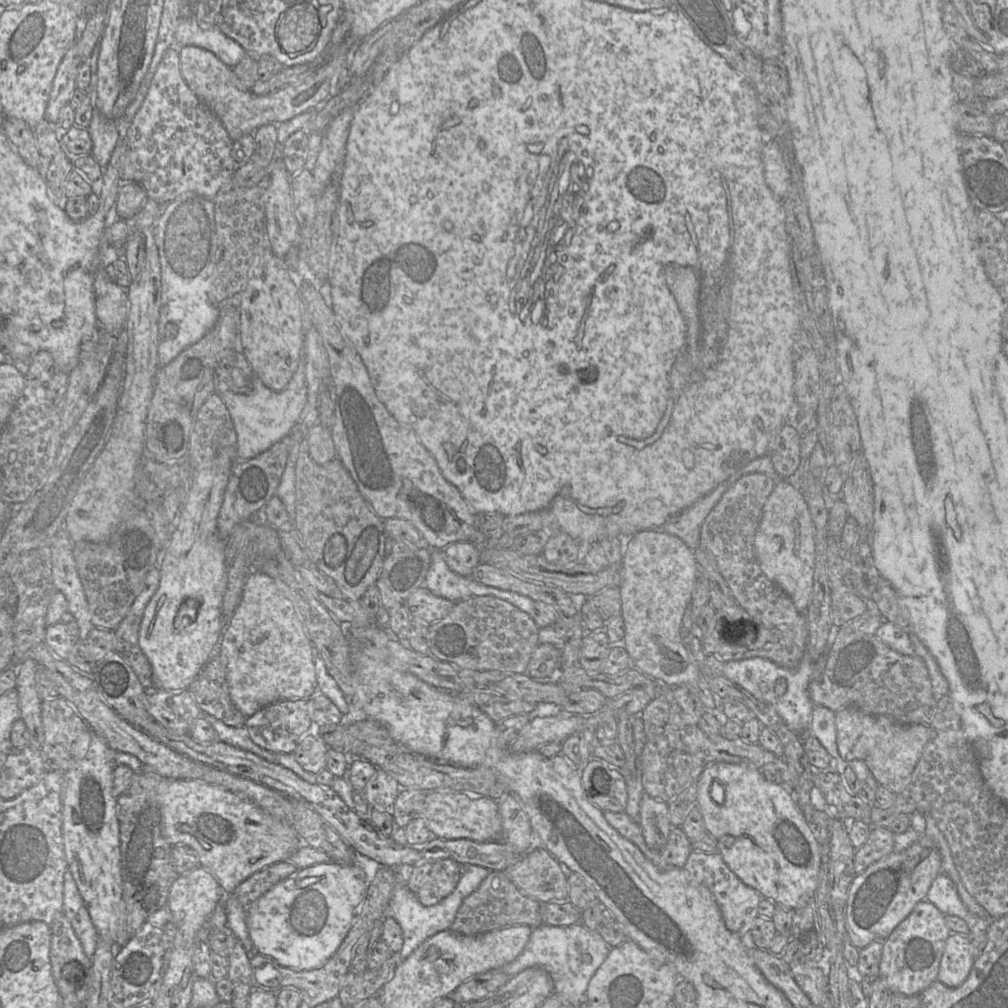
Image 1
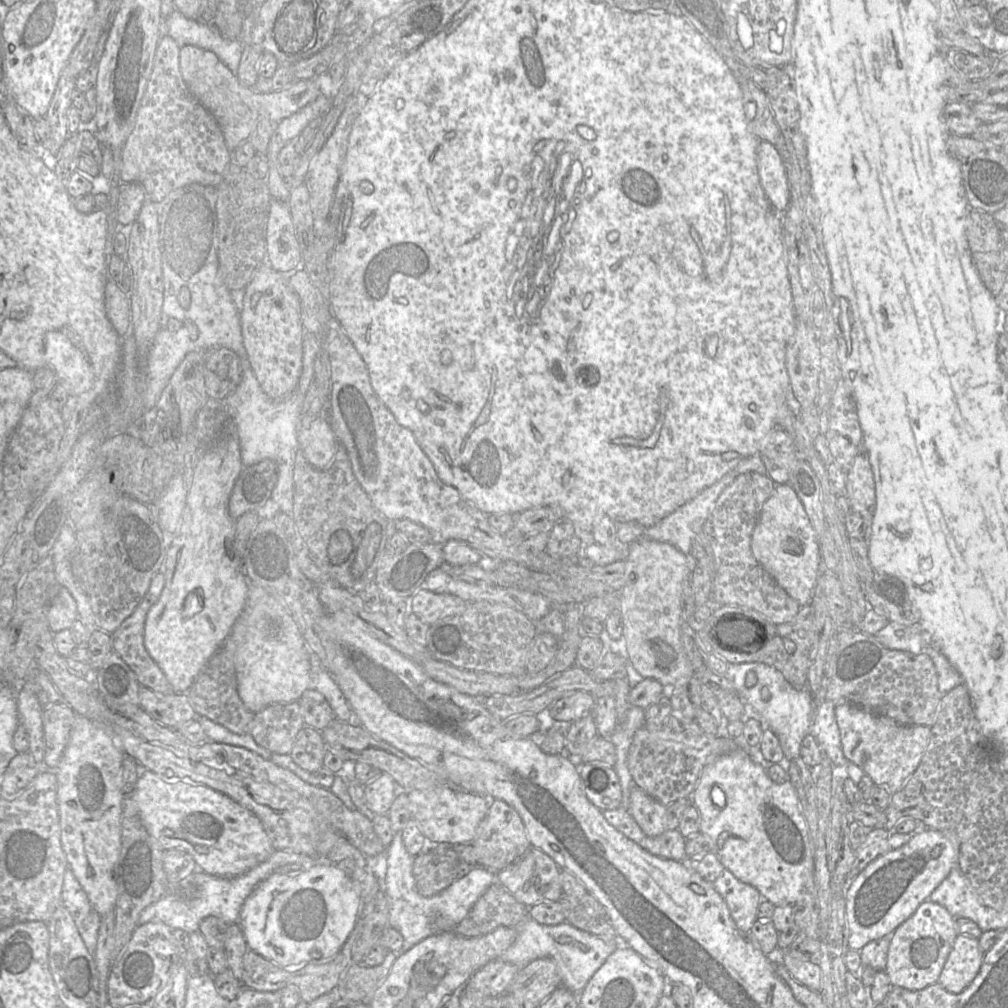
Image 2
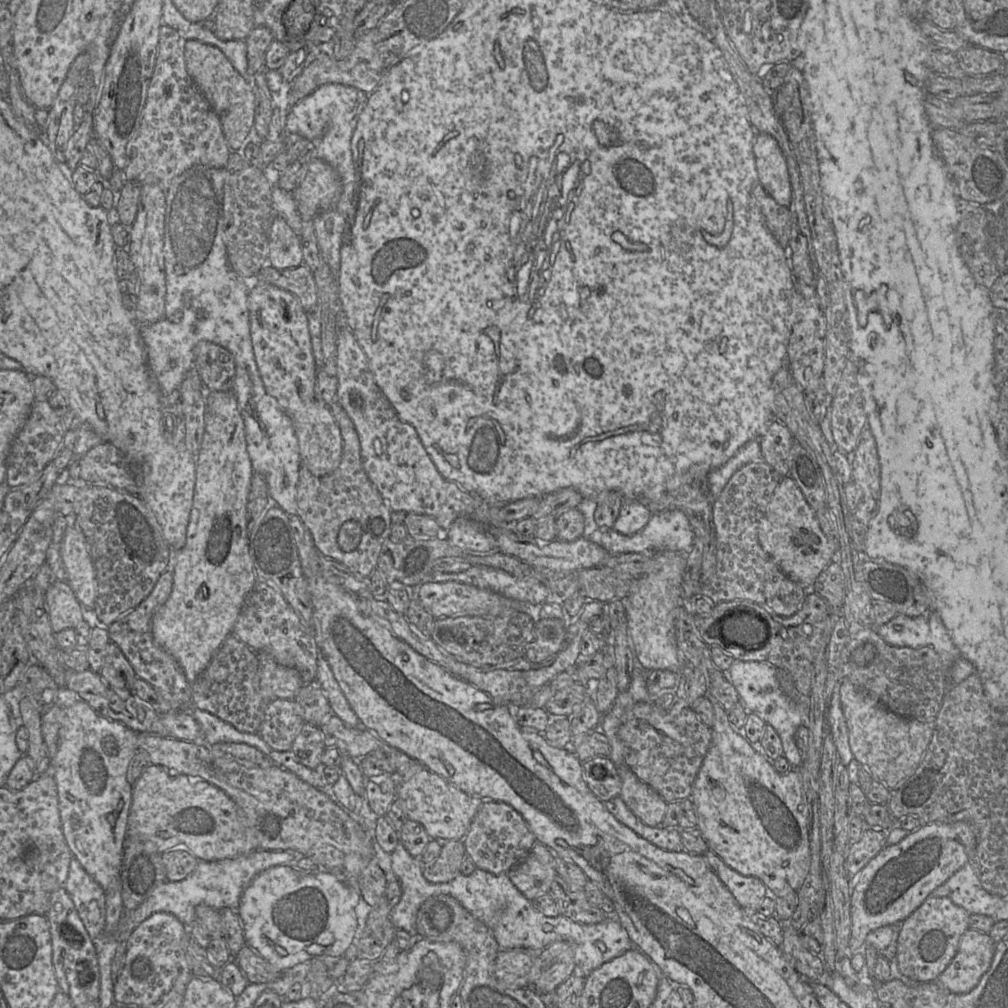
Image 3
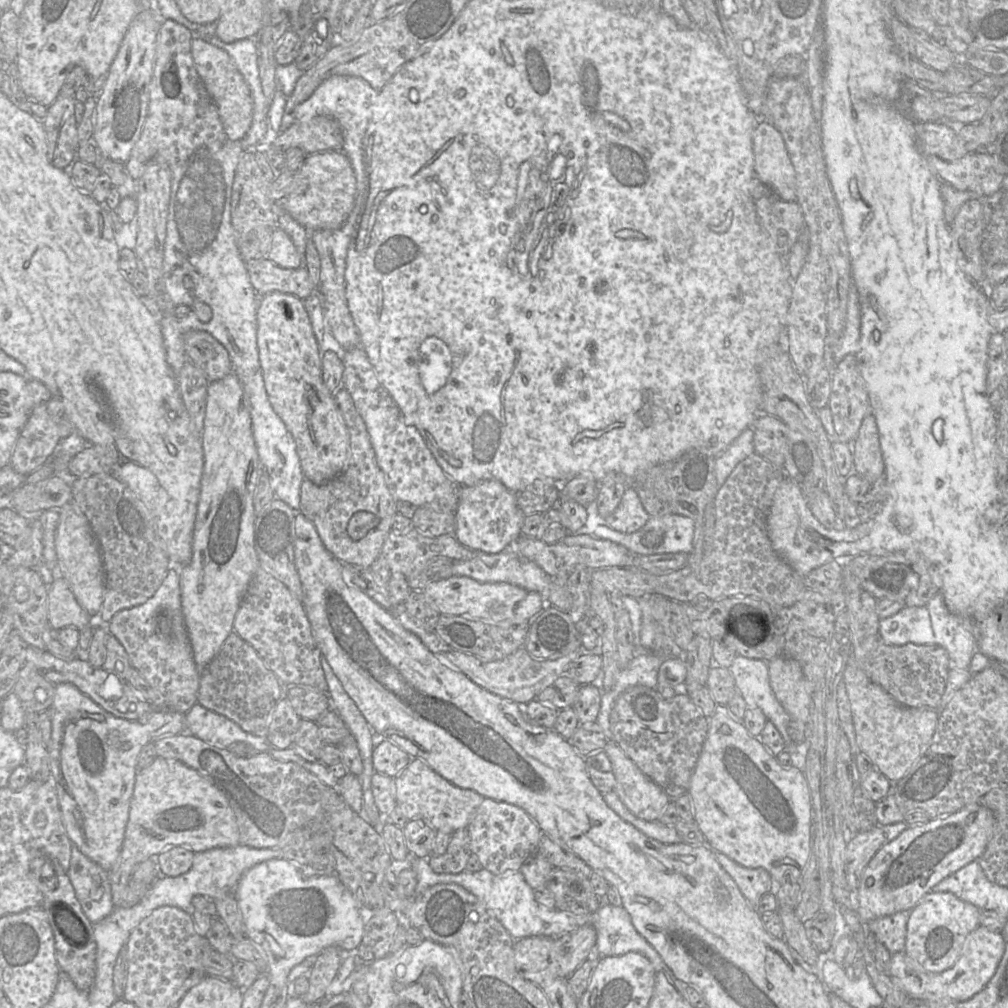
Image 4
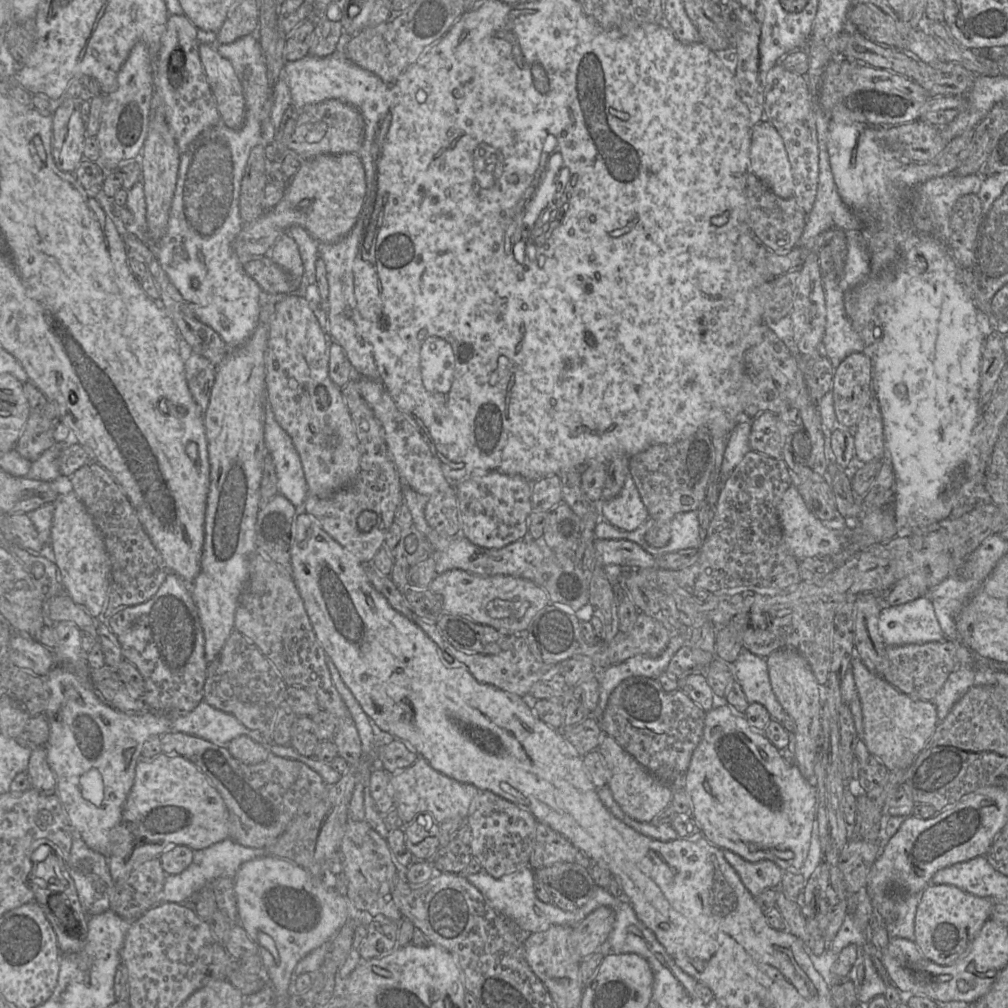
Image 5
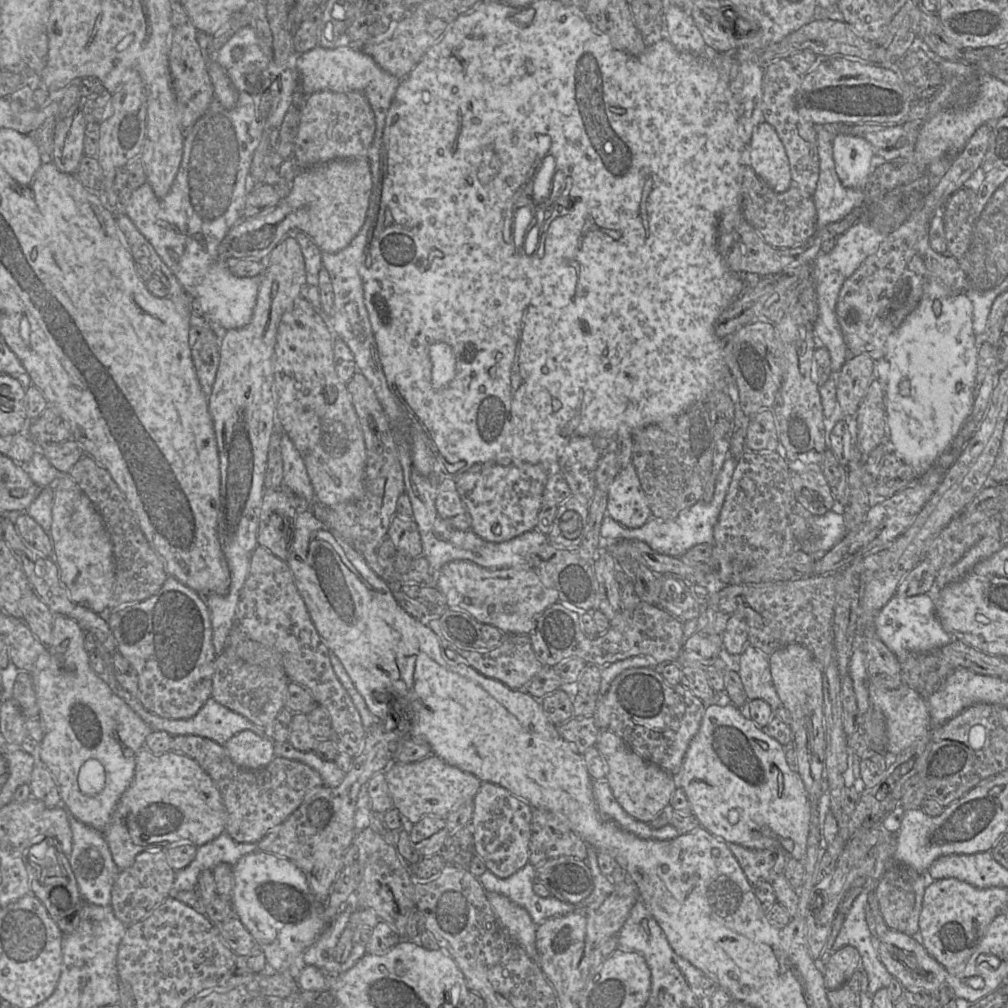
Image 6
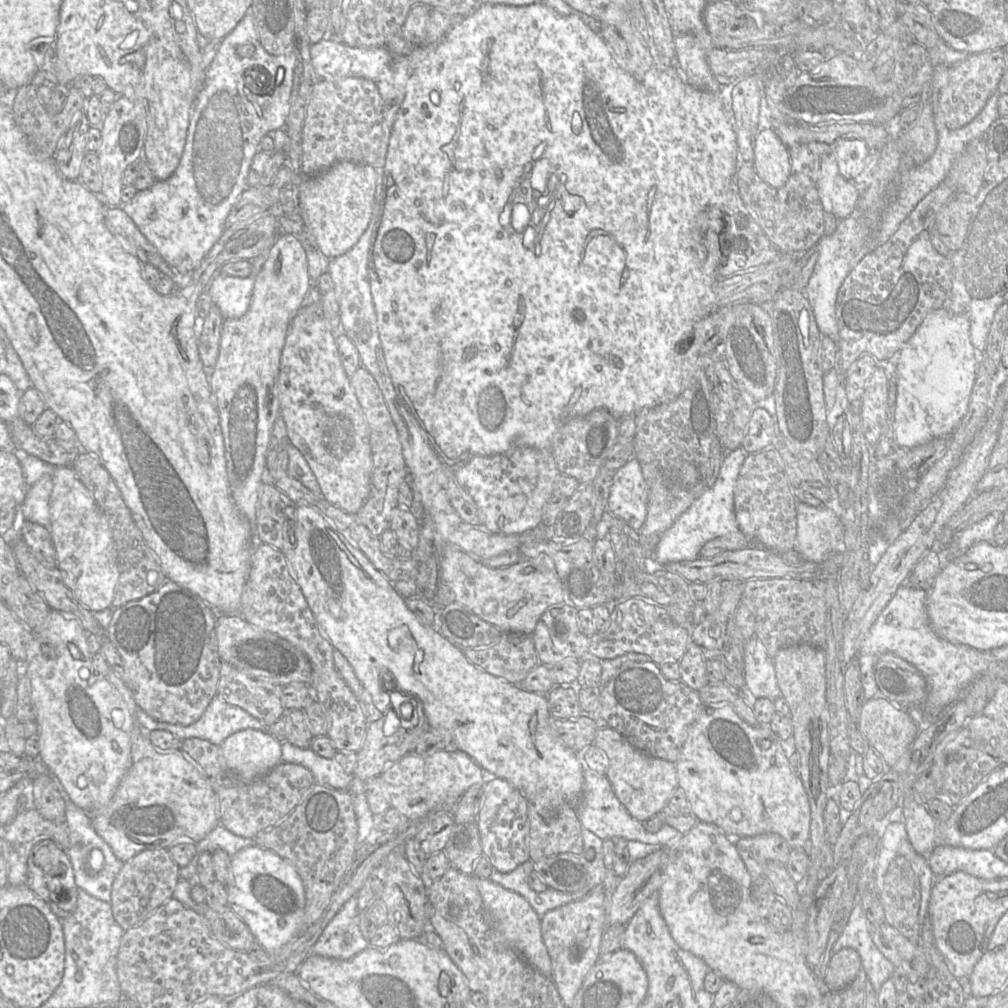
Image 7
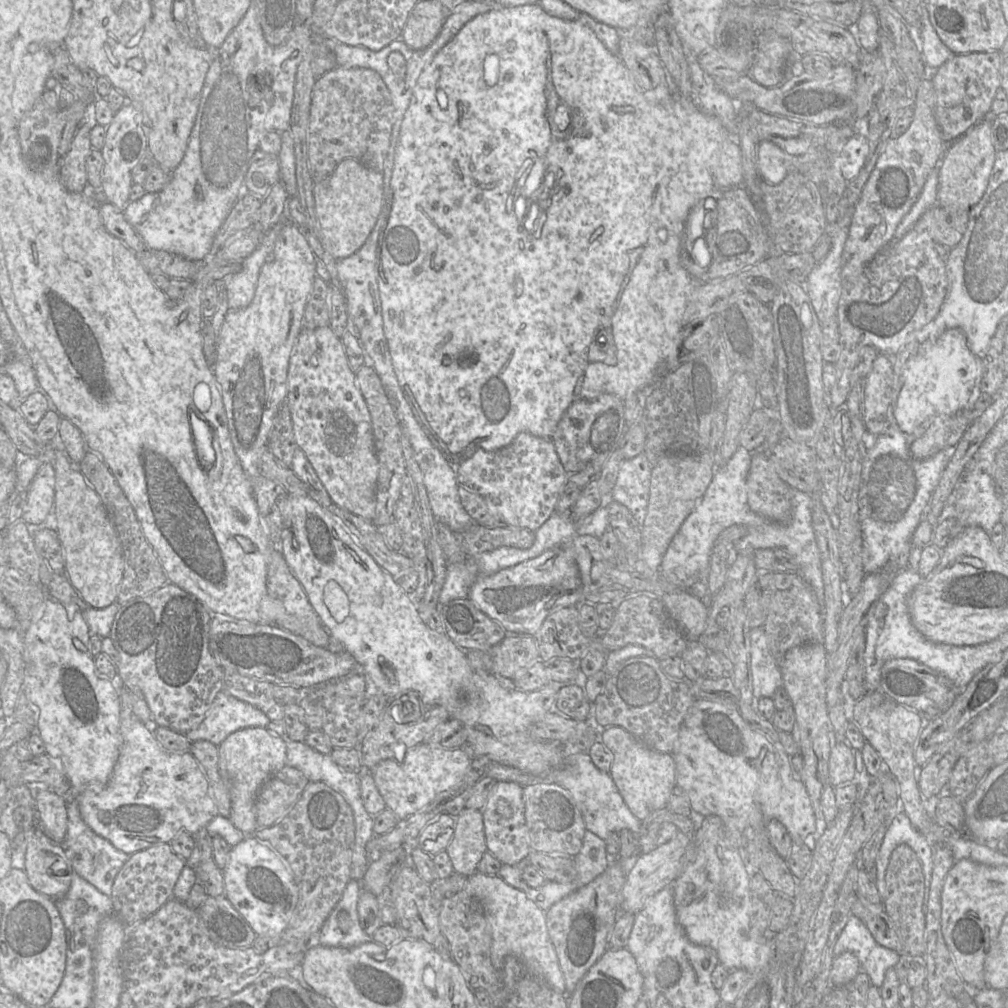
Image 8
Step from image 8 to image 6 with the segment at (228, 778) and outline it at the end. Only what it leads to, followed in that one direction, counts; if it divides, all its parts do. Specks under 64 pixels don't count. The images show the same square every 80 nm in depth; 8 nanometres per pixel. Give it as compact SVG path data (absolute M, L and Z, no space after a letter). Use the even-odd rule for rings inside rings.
M245 730L231 737L224 747L237 766L256 770L268 765L275 757L274 743L271 738Z

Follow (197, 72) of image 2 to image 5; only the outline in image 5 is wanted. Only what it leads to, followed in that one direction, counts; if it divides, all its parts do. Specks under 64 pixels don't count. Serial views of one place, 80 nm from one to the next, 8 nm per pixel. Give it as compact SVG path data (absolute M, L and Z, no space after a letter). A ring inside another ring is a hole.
M200 43L199 56L214 96L222 123L233 130L240 129L245 121L245 97L243 87L234 71L231 62L222 57L216 50L215 45L211 44Z

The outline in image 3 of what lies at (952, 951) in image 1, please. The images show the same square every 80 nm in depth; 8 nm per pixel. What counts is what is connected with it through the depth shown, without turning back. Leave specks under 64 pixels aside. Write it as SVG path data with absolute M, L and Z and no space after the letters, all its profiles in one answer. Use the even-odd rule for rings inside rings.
M968 929L959 941L957 953L936 982L952 993L968 993L989 969L995 947L989 934Z

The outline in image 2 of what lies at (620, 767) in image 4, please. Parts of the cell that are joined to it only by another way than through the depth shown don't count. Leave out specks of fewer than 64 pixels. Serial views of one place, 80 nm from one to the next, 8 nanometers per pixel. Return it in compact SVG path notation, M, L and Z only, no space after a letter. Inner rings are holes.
M634 786L630 793L628 813L634 818L642 831L650 837L666 830L667 806Z

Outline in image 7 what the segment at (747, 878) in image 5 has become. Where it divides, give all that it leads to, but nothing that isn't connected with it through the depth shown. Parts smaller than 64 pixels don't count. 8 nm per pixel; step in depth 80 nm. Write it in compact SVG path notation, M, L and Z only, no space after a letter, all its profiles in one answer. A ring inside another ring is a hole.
M775 833L742 837L735 846L752 881L764 876L763 869L768 861L776 861L785 865L791 850L787 841Z

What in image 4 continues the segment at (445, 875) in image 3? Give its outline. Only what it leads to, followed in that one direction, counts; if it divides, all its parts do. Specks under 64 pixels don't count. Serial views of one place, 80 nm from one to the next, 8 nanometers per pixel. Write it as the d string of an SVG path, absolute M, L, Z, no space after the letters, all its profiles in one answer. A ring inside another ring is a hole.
M462 828L452 833L446 852L440 856L429 856L428 863L437 874L459 874L465 870L471 854L468 829Z

